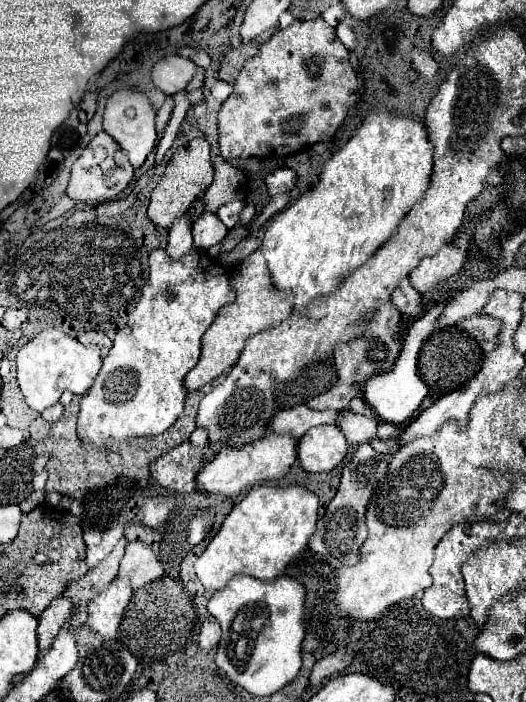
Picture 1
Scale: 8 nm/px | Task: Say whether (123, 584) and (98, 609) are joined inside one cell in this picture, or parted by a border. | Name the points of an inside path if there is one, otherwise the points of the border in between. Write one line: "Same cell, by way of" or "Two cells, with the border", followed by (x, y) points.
Same cell, by way of (115, 596)

